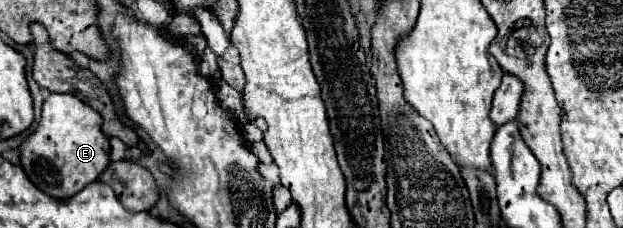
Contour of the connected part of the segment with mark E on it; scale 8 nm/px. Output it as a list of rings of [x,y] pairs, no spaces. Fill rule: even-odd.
[[[47,95],[37,131],[21,145],[21,165],[43,193],[67,199],[99,179],[109,163],[109,137],[101,131],[101,115],[75,95]]]

